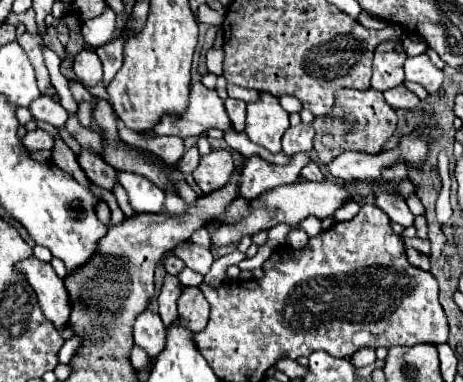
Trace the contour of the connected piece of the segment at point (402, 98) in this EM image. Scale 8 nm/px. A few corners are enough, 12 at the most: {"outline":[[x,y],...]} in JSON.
{"outline":[[404,84],[386,90],[384,98],[394,110],[416,108],[418,96]]}

